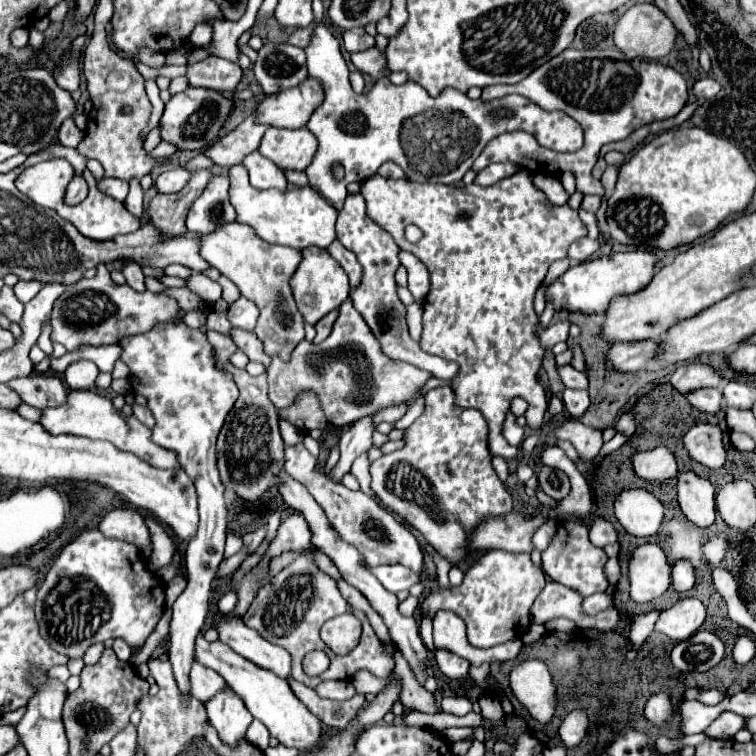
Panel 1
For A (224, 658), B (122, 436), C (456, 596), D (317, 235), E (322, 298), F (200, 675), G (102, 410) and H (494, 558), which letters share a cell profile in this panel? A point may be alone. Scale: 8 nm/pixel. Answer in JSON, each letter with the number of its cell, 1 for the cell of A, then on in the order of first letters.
{"A":1,"B":2,"C":3,"D":4,"E":5,"F":6,"G":2,"H":3}

